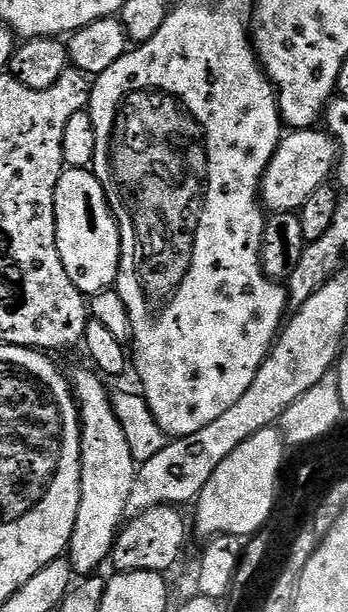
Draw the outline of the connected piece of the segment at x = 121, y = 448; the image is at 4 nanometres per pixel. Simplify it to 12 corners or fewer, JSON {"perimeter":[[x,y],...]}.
{"perimeter":[[72,373],[82,486],[68,560],[110,561],[136,472],[111,390]]}

